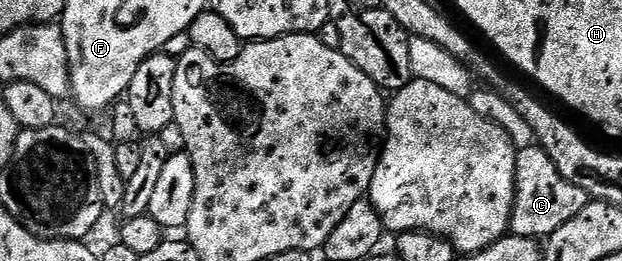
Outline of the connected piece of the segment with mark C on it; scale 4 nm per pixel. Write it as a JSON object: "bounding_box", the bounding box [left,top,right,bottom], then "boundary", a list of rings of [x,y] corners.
{"bounding_box":[509,144,591,240],"boundary":[[[536,144],[524,146],[517,151],[517,199],[513,202],[509,228],[515,236],[544,240],[557,229],[563,228],[567,220],[579,216],[591,199],[587,192],[583,192],[583,188],[571,184],[571,180],[561,175],[544,148]]]}

